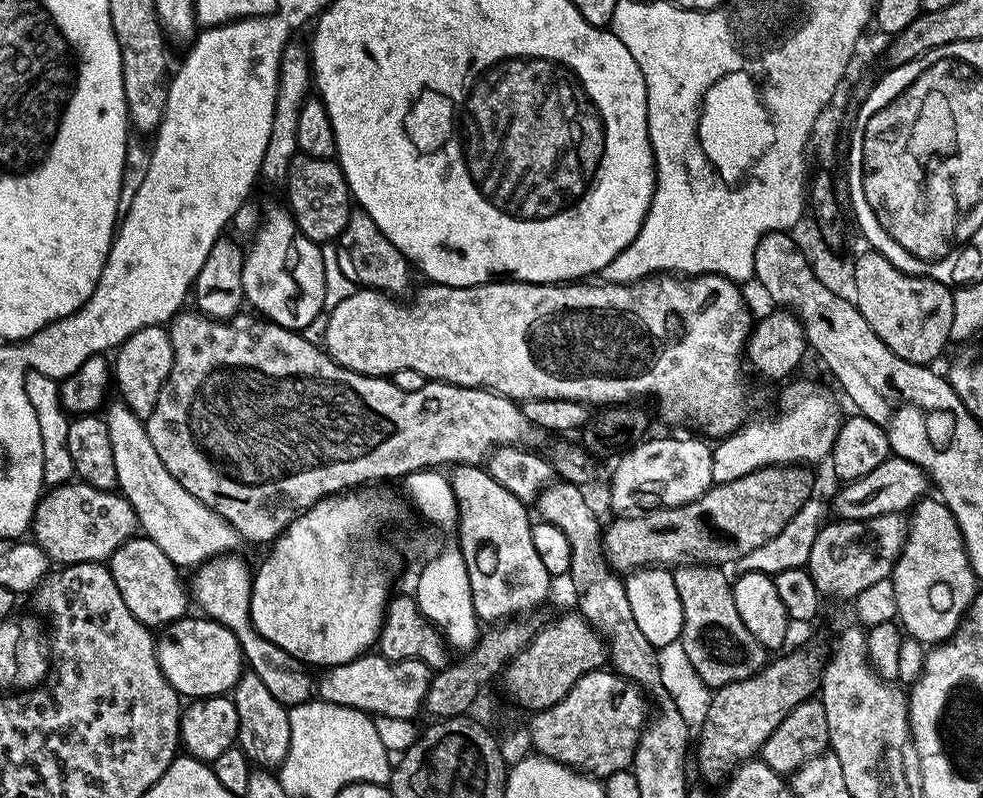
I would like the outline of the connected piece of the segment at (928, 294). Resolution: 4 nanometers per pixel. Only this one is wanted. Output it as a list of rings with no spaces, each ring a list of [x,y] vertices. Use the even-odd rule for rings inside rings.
[[[864,250],[864,253],[854,260],[852,268],[855,288],[858,289],[855,305],[862,318],[870,322],[870,330],[874,330],[874,334],[878,334],[878,338],[882,338],[882,342],[886,342],[886,346],[890,346],[890,350],[898,354],[898,358],[906,358],[906,362],[925,366],[936,362],[932,360],[938,359],[943,354],[944,347],[950,344],[951,323],[954,321],[953,289],[937,280],[925,276],[911,276],[898,270],[898,266],[894,266],[894,262],[887,260],[881,252]]]

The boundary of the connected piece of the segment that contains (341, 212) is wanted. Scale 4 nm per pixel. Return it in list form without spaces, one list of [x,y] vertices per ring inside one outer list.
[[[297,154],[290,162],[286,187],[286,207],[292,213],[298,230],[321,246],[339,241],[342,230],[346,230],[346,222],[353,214],[354,204],[350,199],[344,172],[335,159],[323,160]]]

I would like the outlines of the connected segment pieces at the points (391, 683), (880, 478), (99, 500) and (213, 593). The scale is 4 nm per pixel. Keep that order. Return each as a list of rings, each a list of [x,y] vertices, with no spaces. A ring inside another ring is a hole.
[[[365,654],[345,664],[329,668],[321,676],[324,677],[318,680],[319,699],[338,706],[362,710],[376,718],[385,716],[388,720],[408,720],[411,716],[421,715],[422,705],[428,693],[430,669],[417,660],[388,660],[379,654]]]
[[[892,454],[882,466],[870,470],[857,480],[849,480],[836,496],[836,516],[842,520],[865,520],[878,518],[882,514],[904,514],[930,492],[930,477],[922,466],[906,458]],[[929,488],[929,492],[928,492]]]
[[[69,482],[43,493],[36,515],[32,518],[31,535],[57,565],[78,562],[106,562],[122,546],[122,542],[137,535],[138,525],[134,506],[126,502],[119,491],[98,490],[89,484]]]
[[[225,554],[200,565],[195,569],[193,576],[193,580],[190,580],[193,601],[198,602],[203,615],[227,626],[235,634],[249,671],[256,673],[258,678],[269,687],[270,694],[287,707],[304,704],[311,699],[314,680],[306,674],[305,665],[287,654],[280,646],[274,645],[269,639],[262,638],[249,618],[253,577],[251,569],[248,570],[237,555]]]

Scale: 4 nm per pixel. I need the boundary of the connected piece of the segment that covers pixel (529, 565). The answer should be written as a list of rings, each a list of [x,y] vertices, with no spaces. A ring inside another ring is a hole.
[[[458,464],[451,469],[450,479],[456,504],[460,508],[458,541],[462,556],[466,560],[466,568],[470,576],[470,588],[473,590],[473,609],[480,622],[507,622],[513,618],[523,617],[523,612],[536,608],[548,596],[554,584],[546,566],[542,566],[542,558],[538,558],[538,550],[534,550],[532,537],[533,517],[528,517],[529,505],[523,504],[506,486],[494,482],[487,467],[479,464]]]

